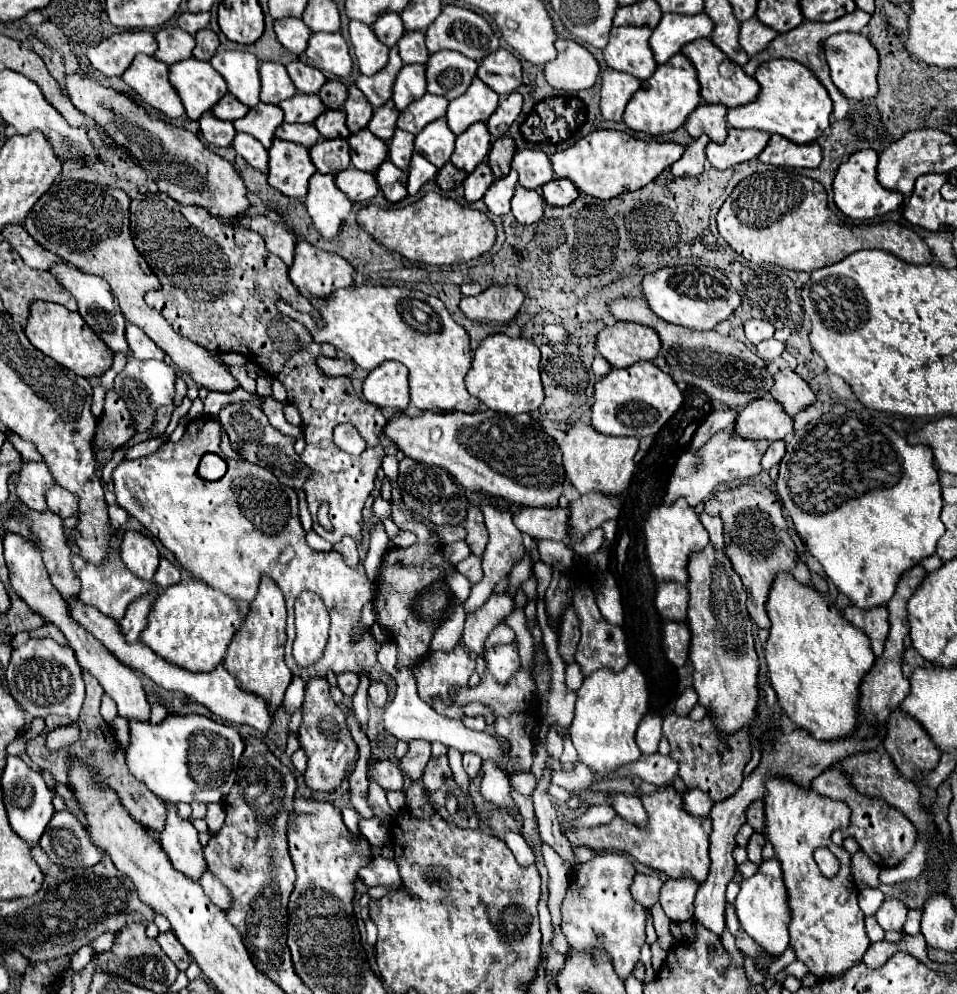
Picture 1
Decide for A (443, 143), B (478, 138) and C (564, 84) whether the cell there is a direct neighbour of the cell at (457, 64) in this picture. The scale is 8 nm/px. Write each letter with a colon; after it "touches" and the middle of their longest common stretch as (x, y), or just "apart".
A: apart
B: apart
C: apart

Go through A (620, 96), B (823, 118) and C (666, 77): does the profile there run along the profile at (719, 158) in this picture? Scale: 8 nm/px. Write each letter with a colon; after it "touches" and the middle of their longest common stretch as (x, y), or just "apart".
A: apart
B: touches (750, 128)
C: apart

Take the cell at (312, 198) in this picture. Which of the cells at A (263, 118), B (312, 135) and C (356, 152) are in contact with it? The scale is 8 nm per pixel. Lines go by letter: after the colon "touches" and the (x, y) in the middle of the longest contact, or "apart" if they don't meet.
A: apart
B: apart
C: apart

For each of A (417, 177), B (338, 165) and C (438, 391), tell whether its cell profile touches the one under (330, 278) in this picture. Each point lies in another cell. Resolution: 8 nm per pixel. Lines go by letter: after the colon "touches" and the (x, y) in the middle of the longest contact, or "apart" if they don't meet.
A: apart
B: apart
C: touches (335, 290)

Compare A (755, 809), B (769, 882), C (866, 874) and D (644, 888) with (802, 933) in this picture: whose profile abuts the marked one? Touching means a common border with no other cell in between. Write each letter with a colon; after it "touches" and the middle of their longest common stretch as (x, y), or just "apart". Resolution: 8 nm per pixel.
A: touches (764, 815)
B: touches (787, 897)
C: touches (851, 872)
D: apart

